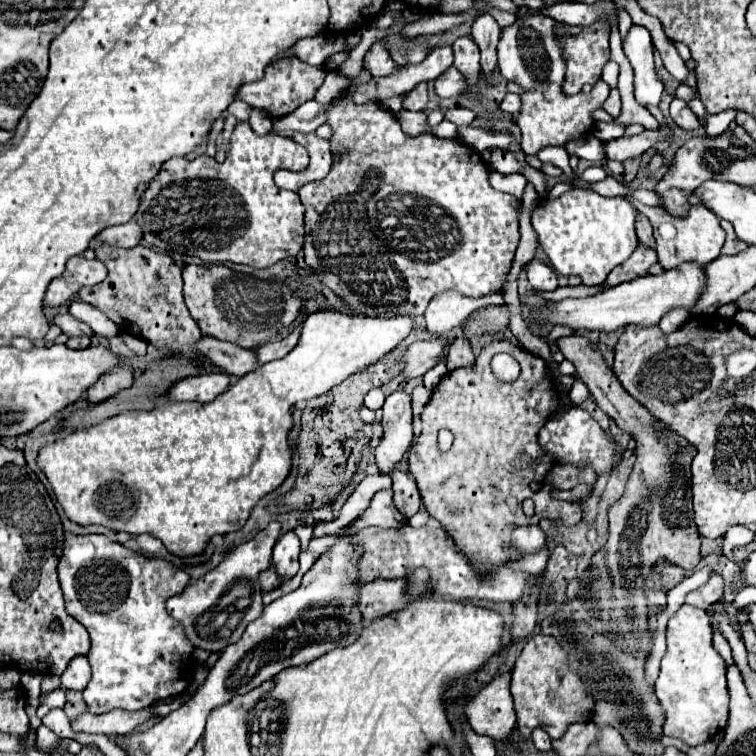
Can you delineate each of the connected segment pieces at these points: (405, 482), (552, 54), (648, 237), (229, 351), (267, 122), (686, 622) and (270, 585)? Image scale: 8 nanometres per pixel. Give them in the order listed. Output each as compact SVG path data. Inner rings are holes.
M395 469L391 473L391 479L393 479L393 503L409 519L421 508L422 502L419 489L415 487L415 481L399 469Z
M533 13L525 19L517 19L511 27L503 29L499 41L499 71L507 81L513 81L523 89L517 125L523 135L521 149L527 155L537 155L539 149L549 145L565 147L567 141L573 137L591 135L595 129L593 111L603 107L611 91L609 85L603 79L599 79L589 93L563 93L567 61L563 59L561 37L555 33L557 25L561 23L541 13Z
M639 215L637 219L637 237L639 237L639 243L643 247L649 247L649 249L655 249L655 239L653 239L653 233L651 233L651 223L645 215Z
M203 337L197 343L197 349L207 355L217 367L221 367L223 371L243 377L245 373L257 369L257 357L255 351L237 347L233 343L225 343L225 341L217 341L213 337Z
M251 109L249 125L251 125L251 127L255 127L253 131L257 131L257 133L265 135L265 133L269 133L269 131L271 131L271 127L273 127L273 119L271 119L267 113L259 111L259 109Z
M681 605L667 623L667 651L661 659L661 671L655 695L665 711L663 733L681 739L689 747L713 739L727 725L729 695L725 683L725 661L711 645L713 629L707 611Z
M269 565L269 569L265 569L265 571L259 575L261 591L271 591L271 589L275 589L279 583L281 583L281 577L277 575L277 571L275 571L273 565Z

